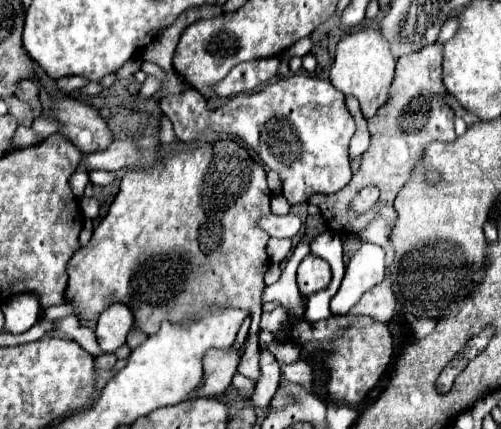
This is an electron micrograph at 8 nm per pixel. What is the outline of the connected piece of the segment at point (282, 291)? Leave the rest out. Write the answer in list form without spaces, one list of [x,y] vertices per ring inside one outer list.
[[[305,236],[301,238],[301,242],[295,246],[291,258],[287,260],[287,266],[279,278],[277,284],[271,284],[265,288],[263,292],[263,302],[271,302],[271,300],[277,300],[283,308],[287,308],[289,312],[289,320],[293,324],[297,324],[303,314],[305,314],[305,308],[303,308],[303,294],[299,292],[297,288],[297,282],[295,282],[295,272],[297,272],[297,266],[299,262],[311,252],[309,244],[313,242],[313,238]]]

